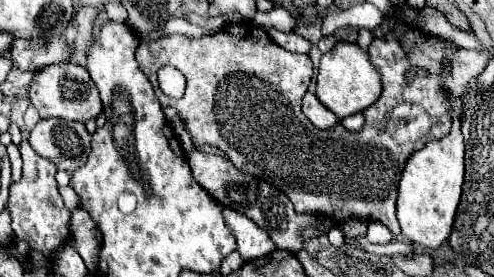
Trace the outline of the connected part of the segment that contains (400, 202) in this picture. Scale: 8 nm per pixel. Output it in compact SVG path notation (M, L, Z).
M451 94L446 95L450 102L451 133L439 141L427 143L423 149L413 153L403 169L403 177L399 181L399 197L397 197L397 219L403 235L419 247L437 249L443 241L447 241L453 219L457 213L457 205L461 199L463 185L463 137L461 137L462 101Z

